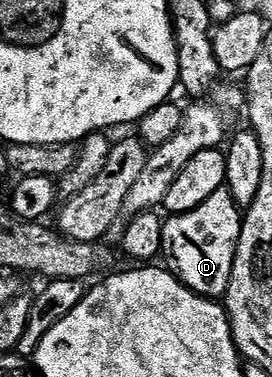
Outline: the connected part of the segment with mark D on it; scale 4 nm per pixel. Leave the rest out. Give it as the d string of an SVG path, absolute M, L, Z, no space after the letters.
M226 189L206 197L198 209L185 215L168 215L162 229L162 263L181 283L185 283L194 293L206 296L207 299L223 300L228 293L230 277L234 269L236 246L240 240L242 222L241 208L237 207L234 197Z

